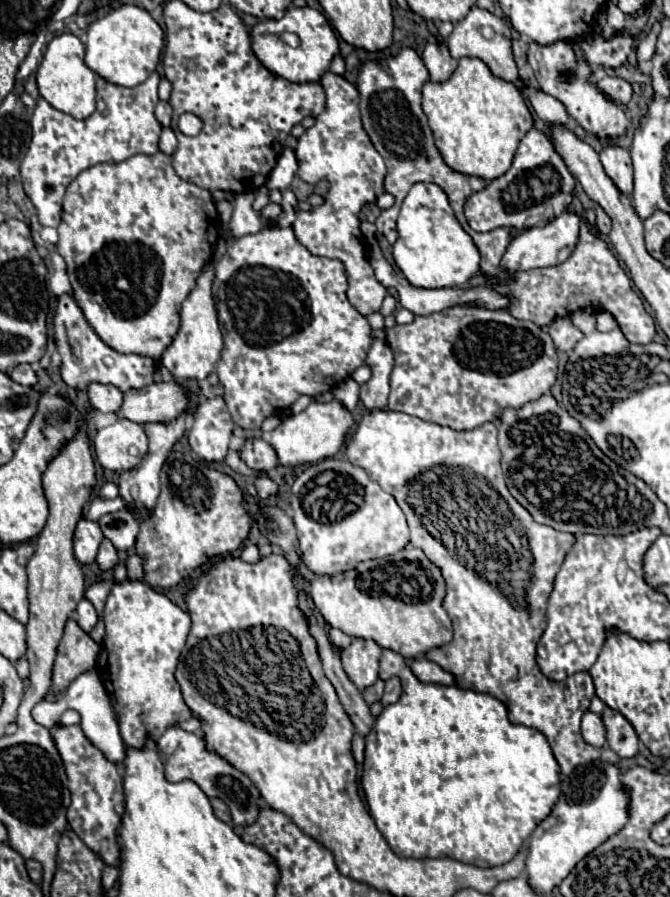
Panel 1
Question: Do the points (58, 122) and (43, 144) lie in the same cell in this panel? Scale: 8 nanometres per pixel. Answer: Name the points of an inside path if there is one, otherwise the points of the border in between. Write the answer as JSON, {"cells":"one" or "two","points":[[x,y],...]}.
{"cells":"one","points":[[49,129],[46,136]]}

